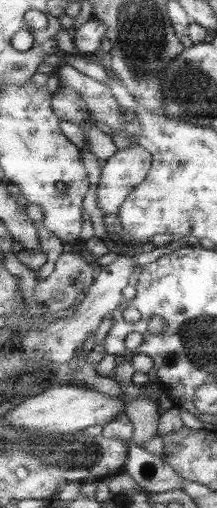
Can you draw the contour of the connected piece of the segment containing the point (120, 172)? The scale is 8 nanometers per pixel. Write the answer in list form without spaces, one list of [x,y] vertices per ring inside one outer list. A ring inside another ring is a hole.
[[[140,146],[119,149],[102,167],[97,204],[105,214],[115,214],[126,196],[147,176],[152,154]]]

